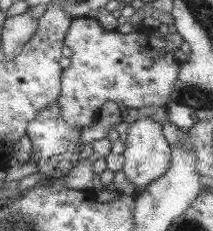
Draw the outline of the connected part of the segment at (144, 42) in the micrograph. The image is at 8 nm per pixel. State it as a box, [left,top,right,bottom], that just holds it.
[58,17,184,126]

